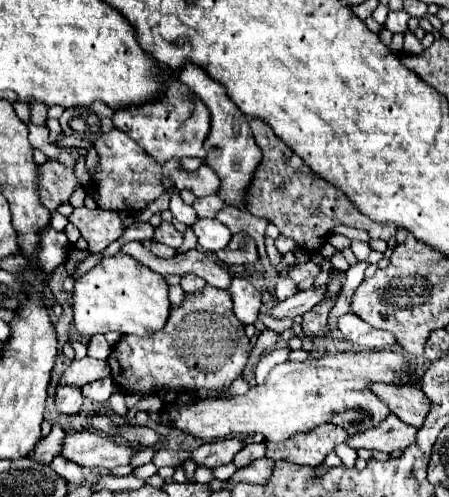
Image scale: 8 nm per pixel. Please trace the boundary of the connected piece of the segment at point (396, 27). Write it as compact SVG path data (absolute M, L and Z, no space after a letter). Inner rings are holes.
M400 10L400 12L388 12L388 18L386 18L386 22L384 22L384 28L388 28L390 32L406 32L408 30L408 20L410 20L410 16L408 16L408 12L404 12L404 10Z

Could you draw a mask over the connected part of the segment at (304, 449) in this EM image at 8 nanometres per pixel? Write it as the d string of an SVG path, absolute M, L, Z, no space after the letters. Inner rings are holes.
M322 424L304 434L296 434L282 442L266 442L266 458L286 460L298 466L318 466L336 444L344 442L348 432L336 424Z

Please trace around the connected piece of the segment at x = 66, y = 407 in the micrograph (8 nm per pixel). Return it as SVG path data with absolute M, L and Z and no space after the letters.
M58 386L58 390L56 390L56 406L58 406L58 410L62 410L66 414L80 412L82 400L84 400L84 396L82 396L80 386Z

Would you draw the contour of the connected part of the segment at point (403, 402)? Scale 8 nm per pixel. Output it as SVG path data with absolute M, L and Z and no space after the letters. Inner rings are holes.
M376 382L370 384L370 390L396 414L402 422L420 426L424 422L424 416L428 414L428 398L420 388L406 388L398 384L384 384Z

